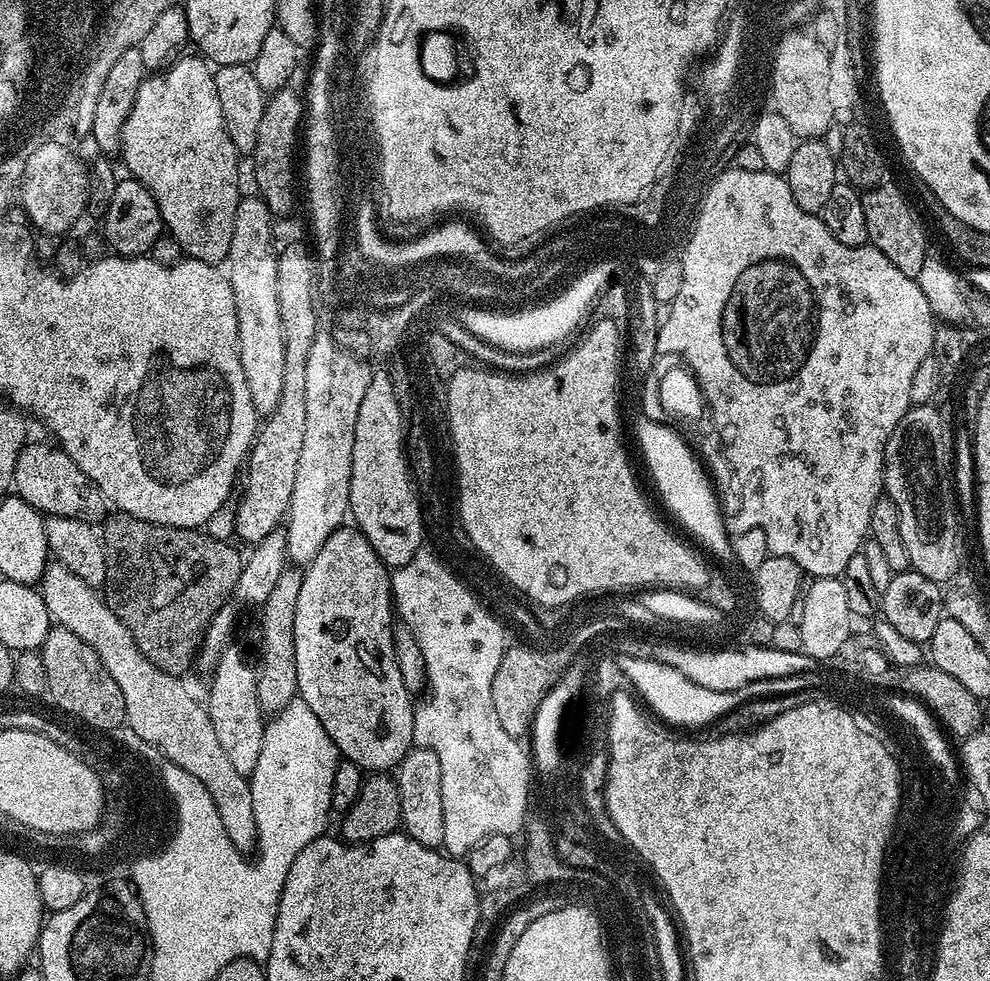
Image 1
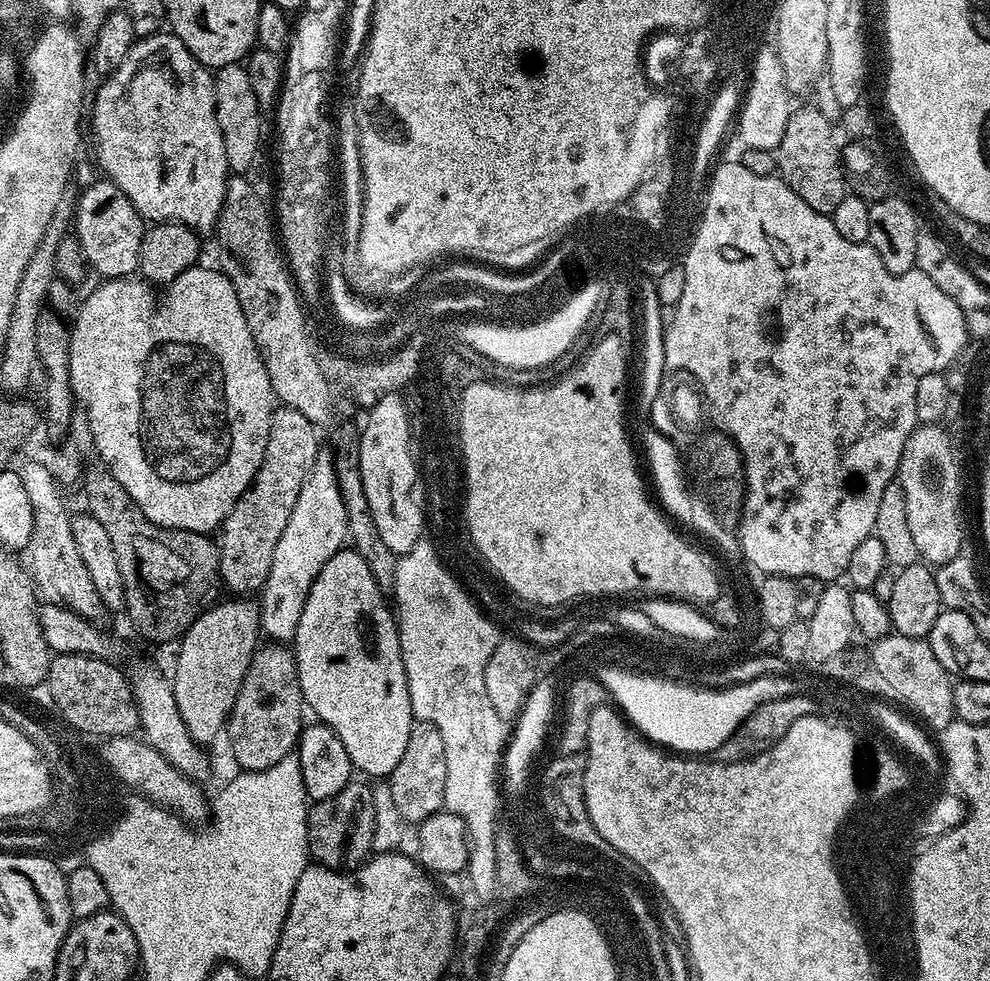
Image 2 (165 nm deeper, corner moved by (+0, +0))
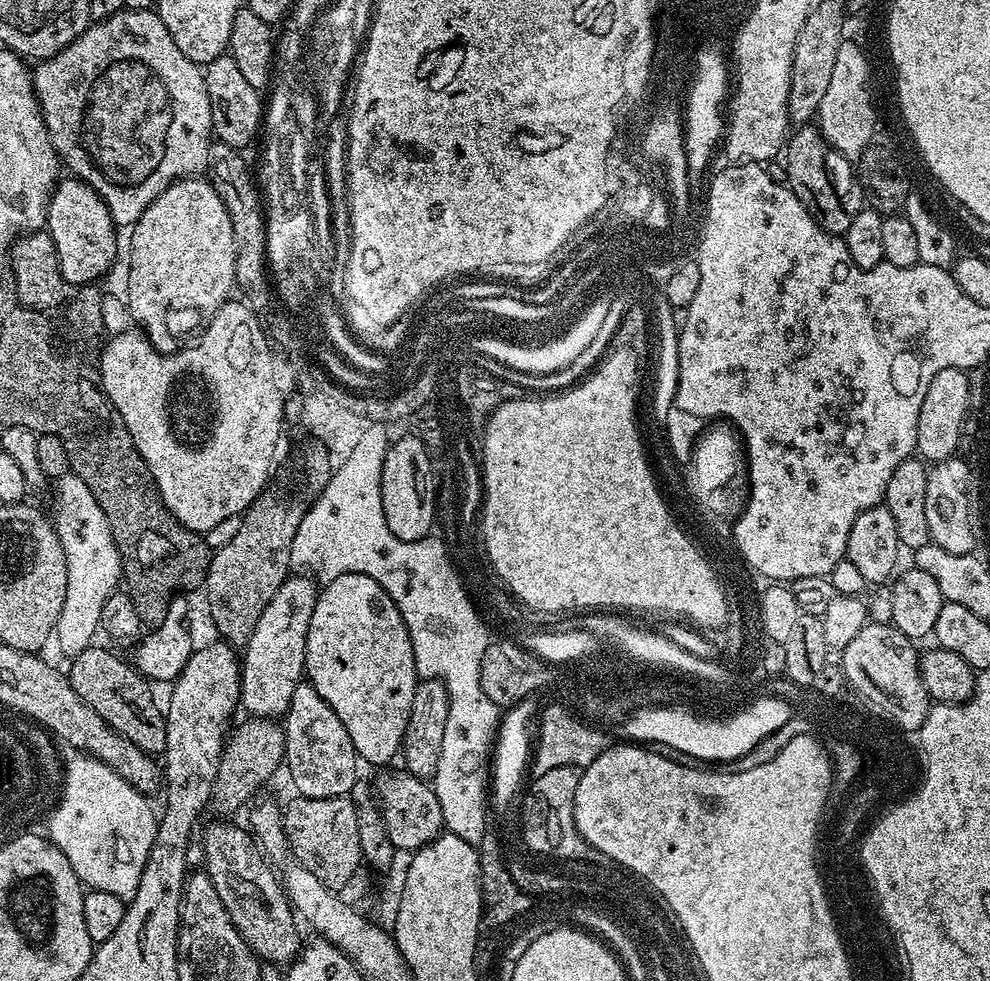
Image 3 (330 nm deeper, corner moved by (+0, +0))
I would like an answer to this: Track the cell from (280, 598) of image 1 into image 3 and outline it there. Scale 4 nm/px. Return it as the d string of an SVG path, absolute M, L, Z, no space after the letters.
M244 718L244 721L241 722L240 725L233 727L231 729L230 735L227 737L226 743L224 745L224 753L222 754L222 758L220 759L220 765L218 766L218 778L214 782L214 790L212 791L212 798L210 801L211 811L216 811L215 815L220 818L232 818L236 811L239 810L240 807L243 806L244 803L247 802L248 799L251 798L252 795L255 794L256 791L259 790L260 787L263 786L264 783L267 782L268 779L271 778L272 775L275 774L276 771L281 771L282 765L284 764L284 730L283 727L275 719L272 718Z

